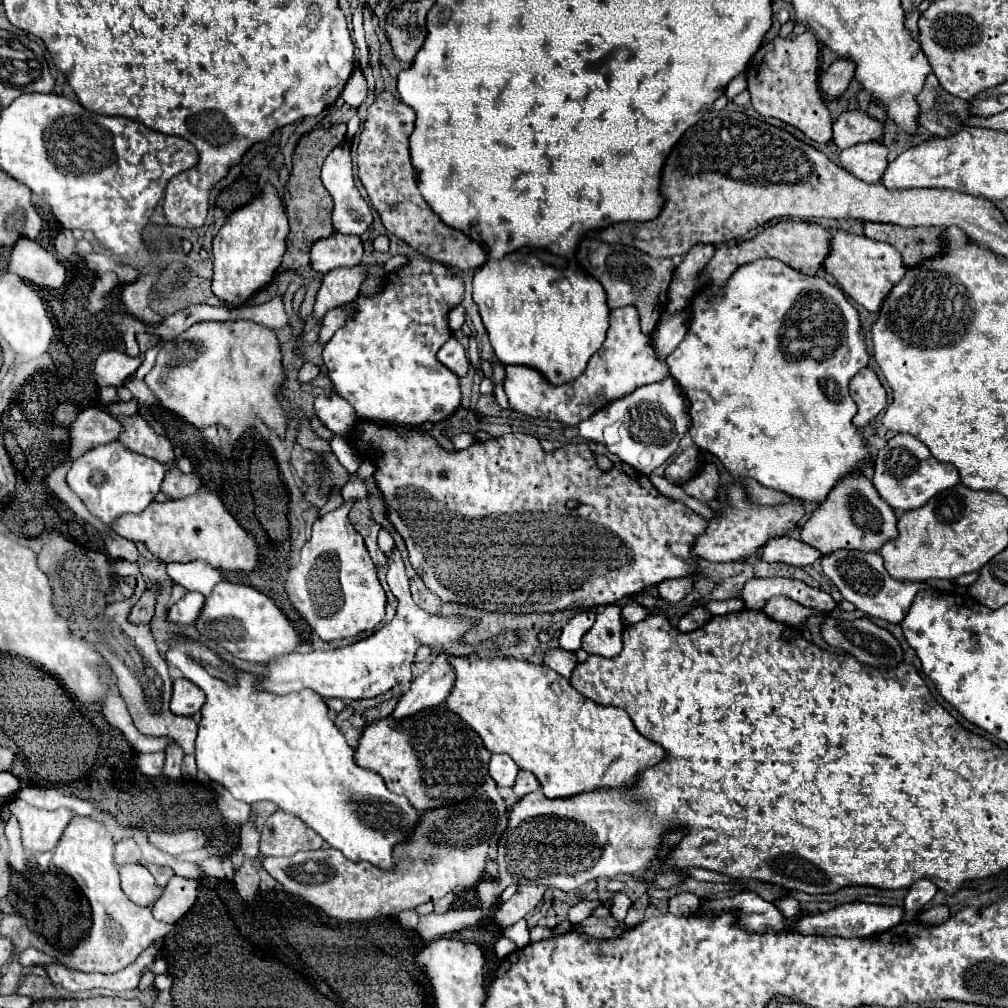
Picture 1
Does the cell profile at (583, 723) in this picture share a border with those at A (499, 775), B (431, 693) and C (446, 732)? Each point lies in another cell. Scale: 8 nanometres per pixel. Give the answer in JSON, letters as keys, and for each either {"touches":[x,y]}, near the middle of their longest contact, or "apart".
{"A":{"touches":[509,756]},"B":{"touches":[453,674]},"C":{"touches":[469,727]}}

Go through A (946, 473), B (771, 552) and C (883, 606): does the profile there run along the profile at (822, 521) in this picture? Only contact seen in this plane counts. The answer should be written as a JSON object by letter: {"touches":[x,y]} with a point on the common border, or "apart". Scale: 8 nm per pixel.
{"A":{"touches":[881,497]},"B":{"touches":[811,546]},"C":{"touches":[850,548]}}

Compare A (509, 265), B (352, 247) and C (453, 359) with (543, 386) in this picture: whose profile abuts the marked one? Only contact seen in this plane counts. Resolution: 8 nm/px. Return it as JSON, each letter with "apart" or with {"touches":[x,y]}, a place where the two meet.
{"A":{"touches":[577,375]},"B":"apart","C":"apart"}

